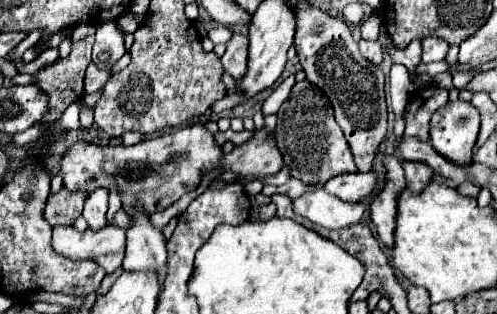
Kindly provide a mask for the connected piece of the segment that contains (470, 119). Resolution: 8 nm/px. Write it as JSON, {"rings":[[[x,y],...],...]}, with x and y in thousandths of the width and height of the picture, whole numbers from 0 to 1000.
{"rings":[[[915,318],[887,338],[867,376],[867,465],[911,522],[948,522],[964,427],[964,357],[948,325]]]}

